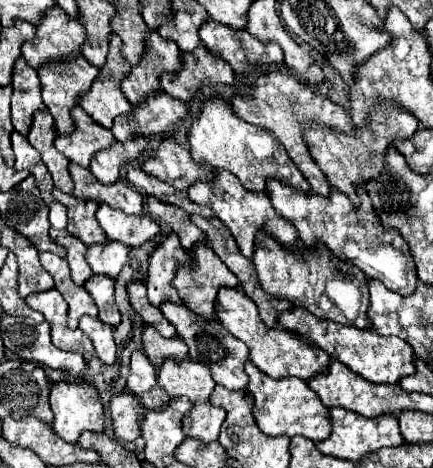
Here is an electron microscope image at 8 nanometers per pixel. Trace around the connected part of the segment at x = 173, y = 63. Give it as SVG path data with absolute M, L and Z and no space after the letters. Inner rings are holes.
M152 32L146 46L146 60L134 66L130 76L122 80L122 92L130 104L142 104L146 96L152 96L160 90L162 72L178 72L182 68L180 48L172 40L164 40L158 32Z

